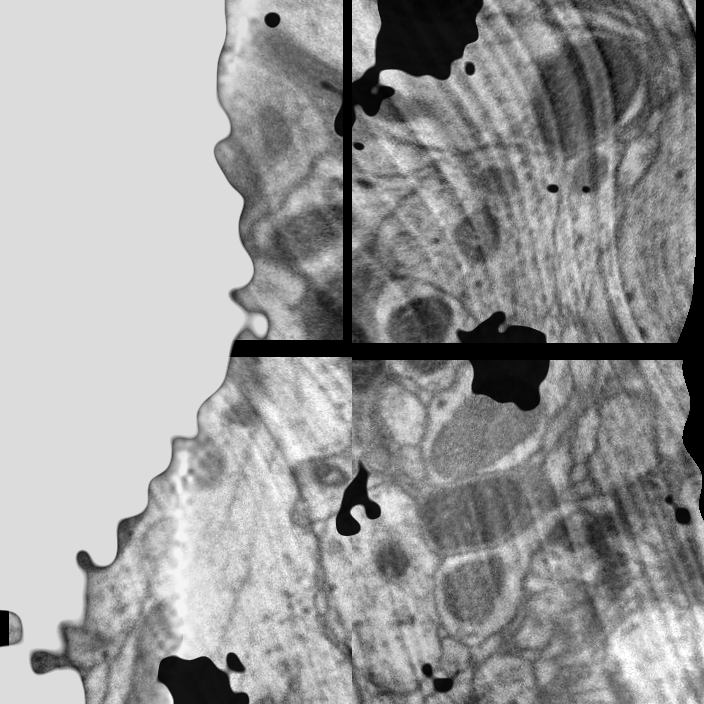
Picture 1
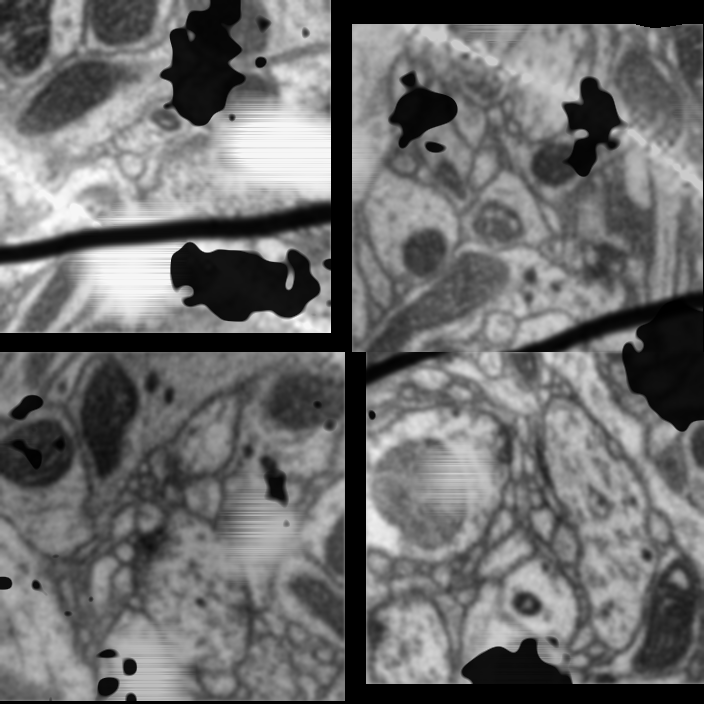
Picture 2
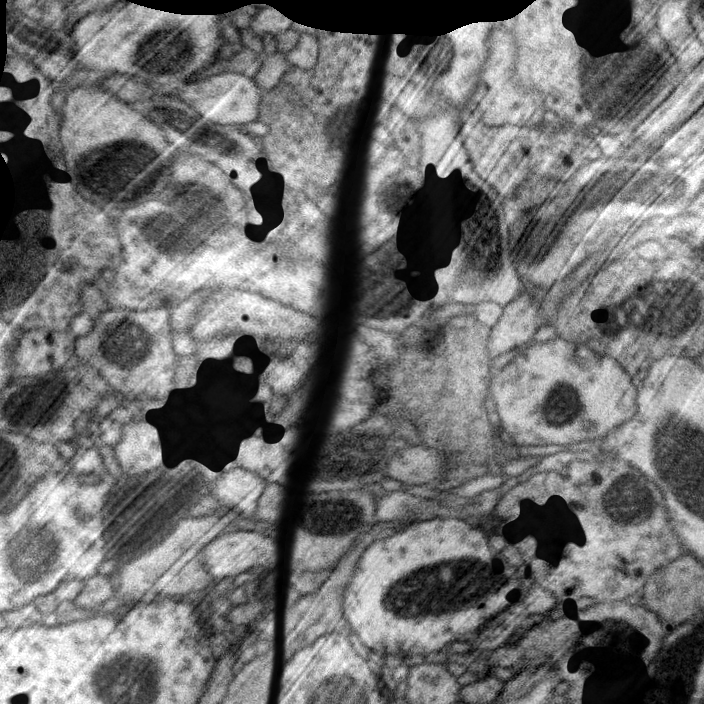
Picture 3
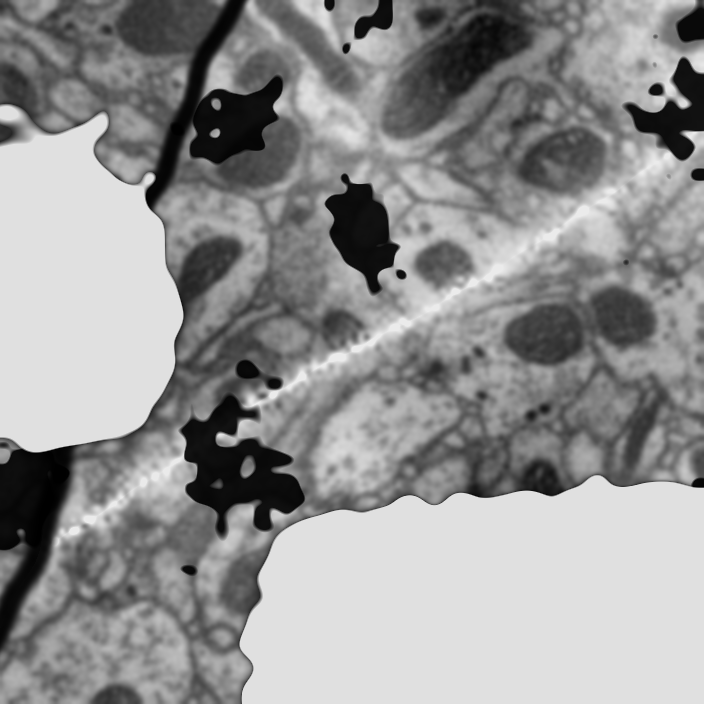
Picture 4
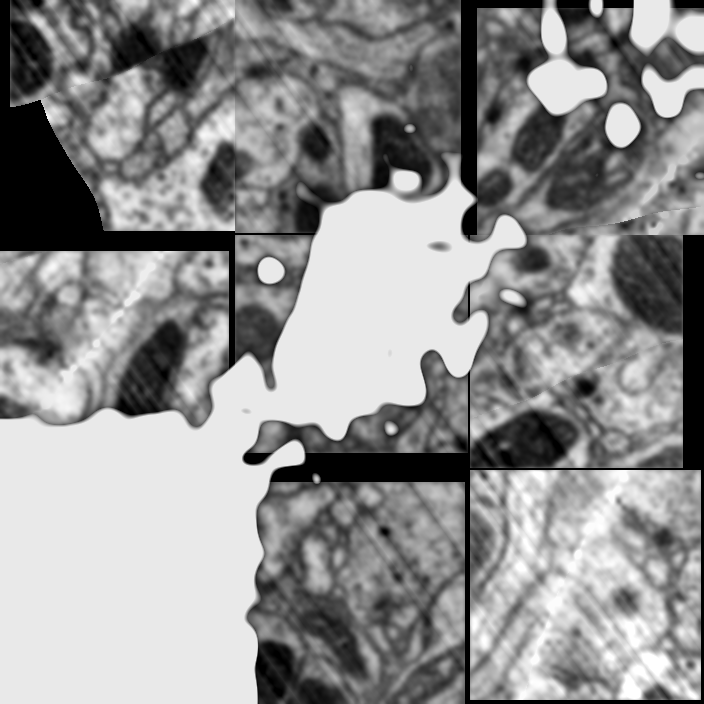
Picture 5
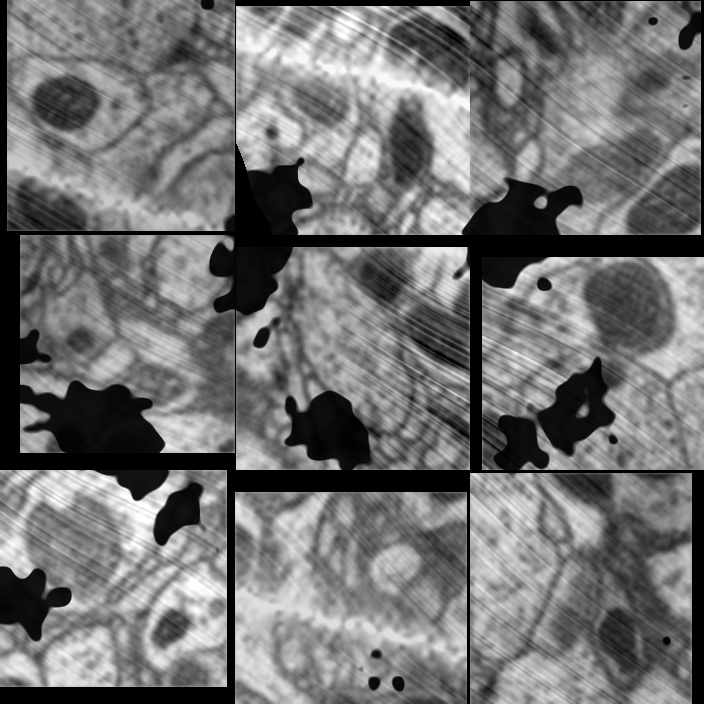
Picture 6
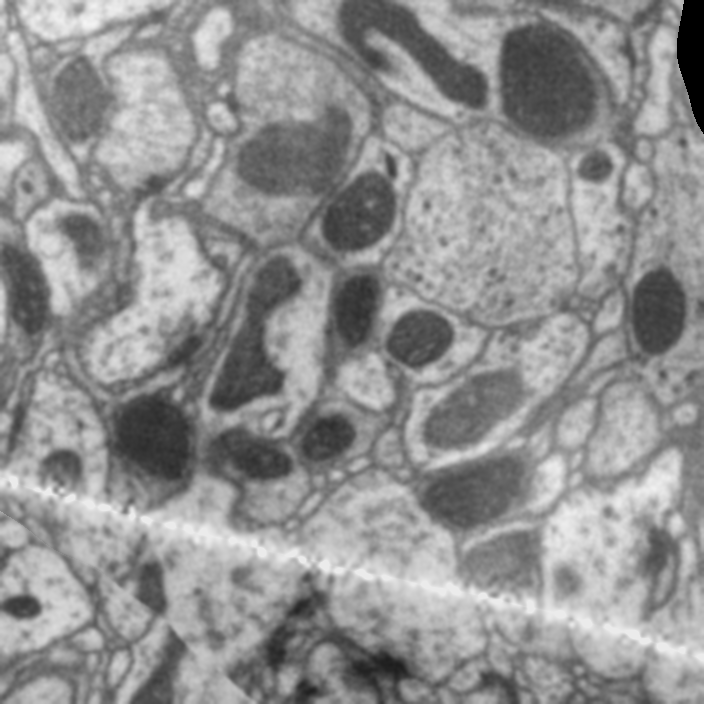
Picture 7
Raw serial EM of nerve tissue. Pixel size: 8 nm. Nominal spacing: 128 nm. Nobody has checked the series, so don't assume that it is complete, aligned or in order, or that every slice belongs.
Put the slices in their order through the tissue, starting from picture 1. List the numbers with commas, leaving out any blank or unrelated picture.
1, 7, 6, 2, 4, 3, 5

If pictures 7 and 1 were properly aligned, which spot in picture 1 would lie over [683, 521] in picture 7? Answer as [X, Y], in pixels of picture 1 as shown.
[664, 530]

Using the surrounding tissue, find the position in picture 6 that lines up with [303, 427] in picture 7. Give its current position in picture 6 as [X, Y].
[38, 208]

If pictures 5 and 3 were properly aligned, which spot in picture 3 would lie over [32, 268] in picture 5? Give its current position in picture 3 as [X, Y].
[236, 536]

